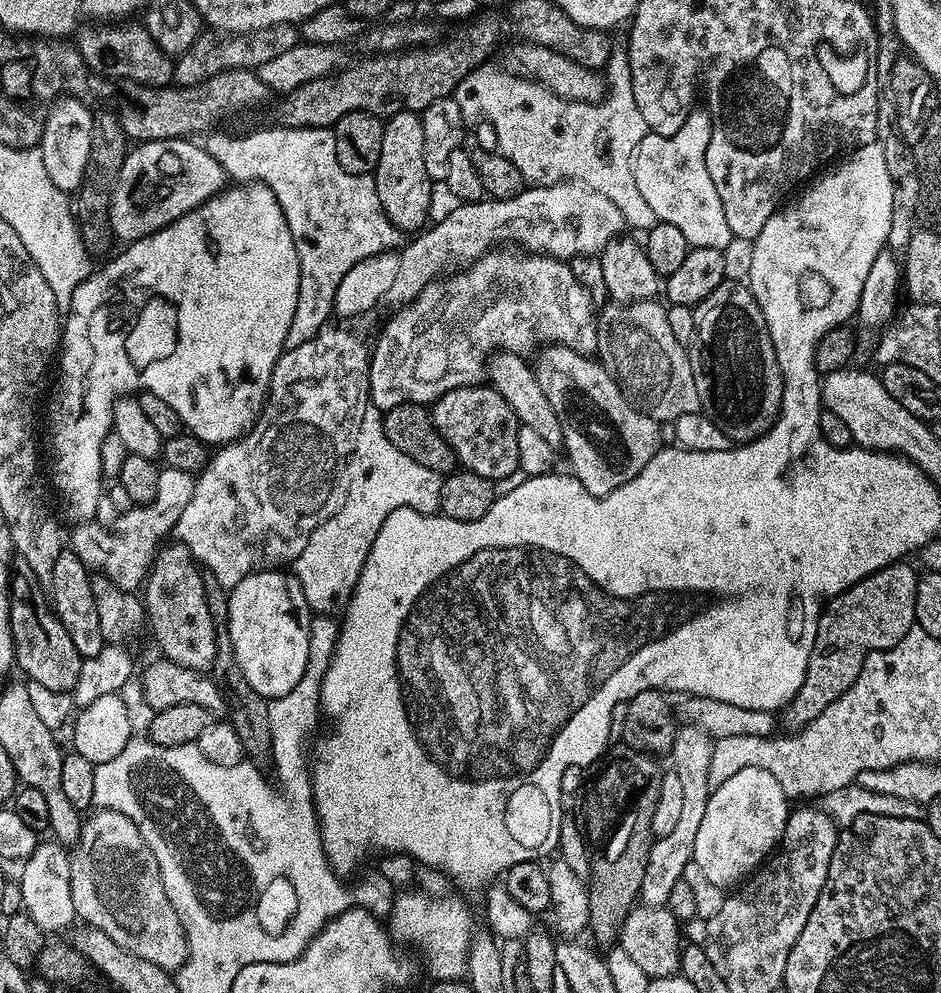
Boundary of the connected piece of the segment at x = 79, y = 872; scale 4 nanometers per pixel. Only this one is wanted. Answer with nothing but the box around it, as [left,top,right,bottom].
[68,808,187,970]

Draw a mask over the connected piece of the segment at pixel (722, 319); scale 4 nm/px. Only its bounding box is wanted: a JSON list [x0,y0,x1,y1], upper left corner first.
[687,278,782,442]

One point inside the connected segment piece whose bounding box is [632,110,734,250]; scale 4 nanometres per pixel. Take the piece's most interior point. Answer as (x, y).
(670, 169)

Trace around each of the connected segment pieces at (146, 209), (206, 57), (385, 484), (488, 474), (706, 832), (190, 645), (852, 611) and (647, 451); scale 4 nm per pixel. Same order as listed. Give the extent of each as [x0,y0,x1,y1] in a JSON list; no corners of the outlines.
[[112,138,225,241],[172,24,298,88],[294,410,441,614],[430,386,518,482],[692,766,790,890],[142,542,218,673],[782,562,918,730],[536,344,661,496]]

